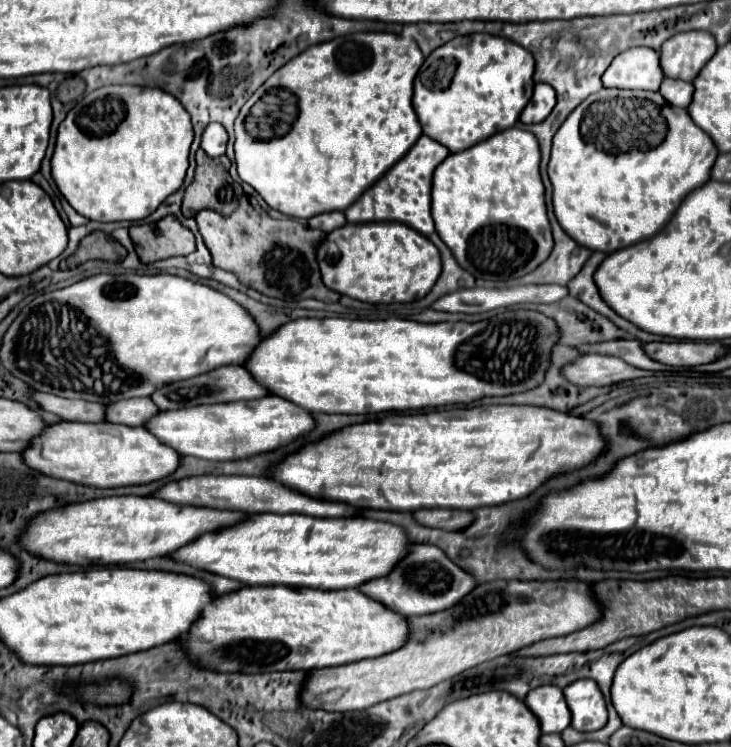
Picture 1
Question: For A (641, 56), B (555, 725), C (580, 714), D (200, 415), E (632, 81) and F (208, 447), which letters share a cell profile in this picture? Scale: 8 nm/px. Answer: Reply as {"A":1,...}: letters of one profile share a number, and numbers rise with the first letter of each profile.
{"A":1,"B":2,"C":3,"D":4,"E":1,"F":4}

